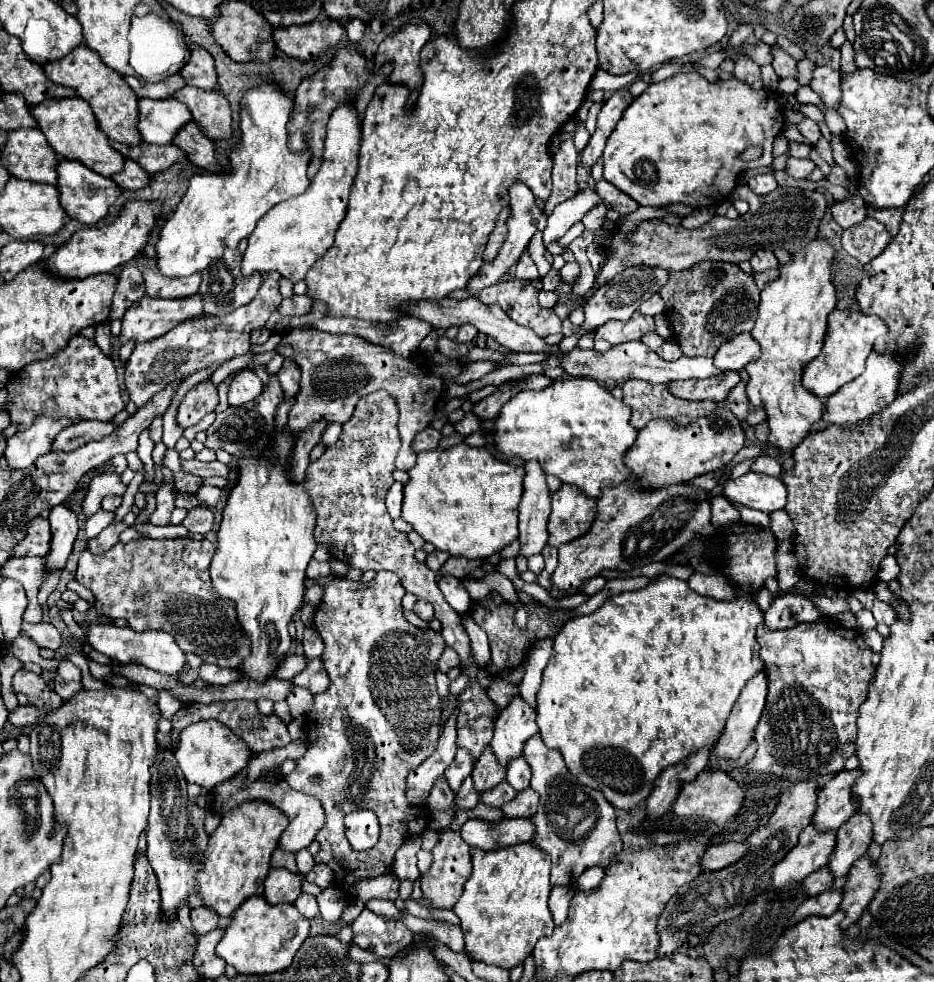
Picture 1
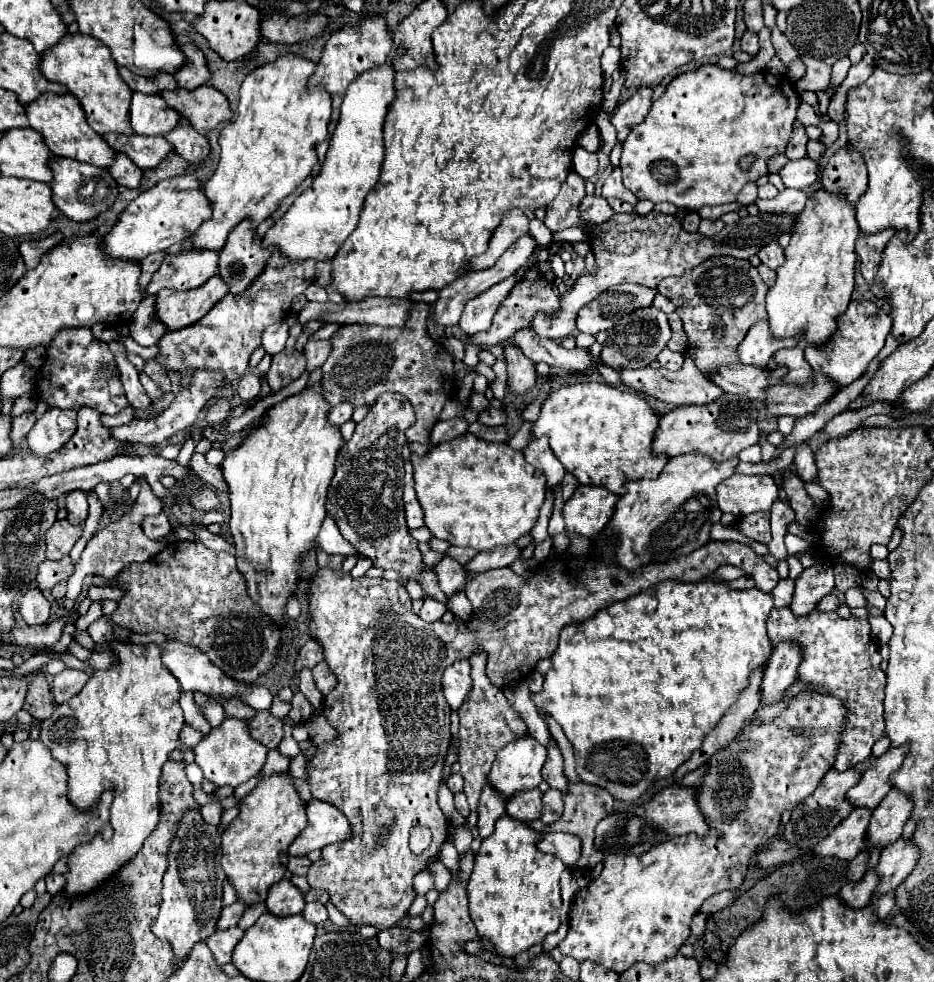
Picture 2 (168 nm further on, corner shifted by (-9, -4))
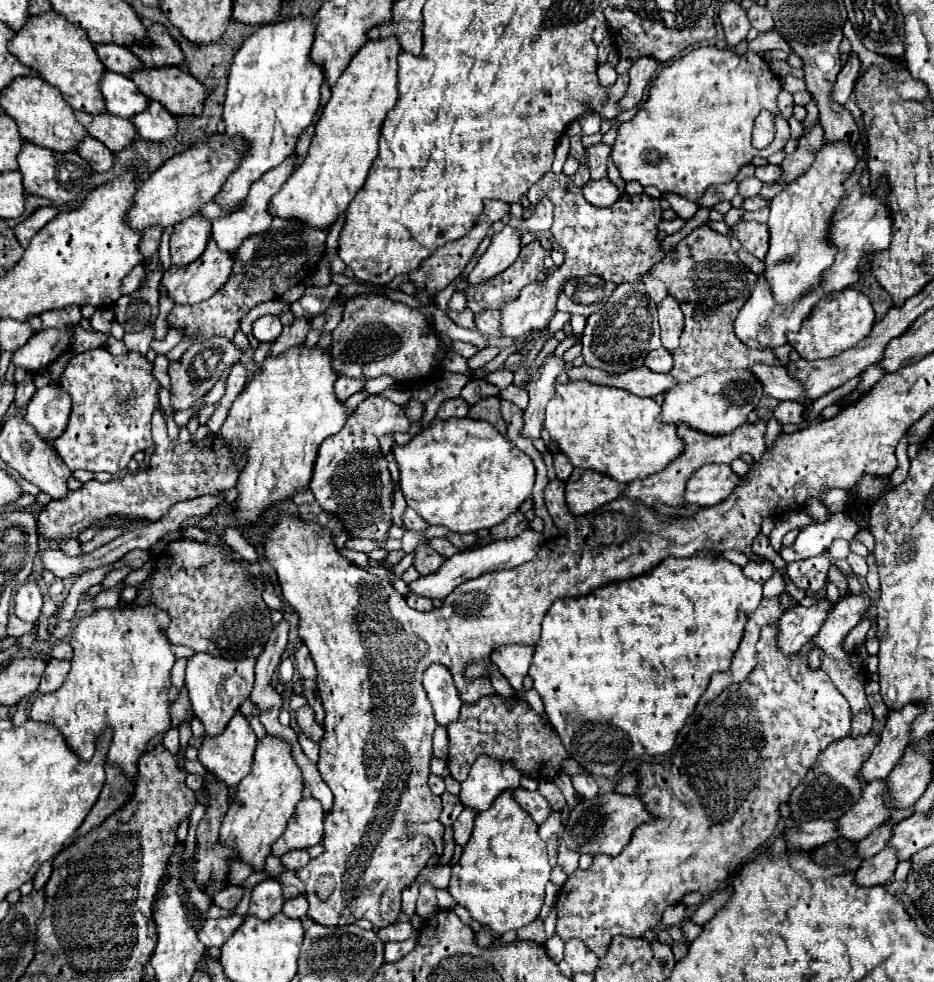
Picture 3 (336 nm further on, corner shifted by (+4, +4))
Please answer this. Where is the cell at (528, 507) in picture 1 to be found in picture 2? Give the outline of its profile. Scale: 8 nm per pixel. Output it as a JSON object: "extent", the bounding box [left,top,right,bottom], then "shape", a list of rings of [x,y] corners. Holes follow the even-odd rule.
{"extent":[523,436,565,492],"shape":[[[543,436],[543,438],[533,440],[531,444],[525,446],[525,452],[523,452],[523,454],[525,454],[525,460],[535,466],[537,476],[545,476],[545,480],[547,480],[547,490],[553,492],[553,490],[561,484],[561,480],[563,480],[563,476],[565,476],[565,470],[563,470],[561,462],[559,462],[559,460],[553,456],[553,452],[549,450],[547,438]]]}

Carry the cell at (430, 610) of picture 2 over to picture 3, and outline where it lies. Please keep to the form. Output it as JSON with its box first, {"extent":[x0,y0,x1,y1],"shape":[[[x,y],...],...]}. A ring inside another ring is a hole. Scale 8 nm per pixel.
{"extent":[406,594,434,612],"shape":[[[408,594],[408,596],[406,596],[406,602],[408,602],[408,606],[410,606],[410,608],[420,610],[420,612],[428,612],[428,610],[432,610],[432,608],[434,608],[434,606],[432,606],[432,600],[430,600],[430,598],[424,598],[424,596]]]}

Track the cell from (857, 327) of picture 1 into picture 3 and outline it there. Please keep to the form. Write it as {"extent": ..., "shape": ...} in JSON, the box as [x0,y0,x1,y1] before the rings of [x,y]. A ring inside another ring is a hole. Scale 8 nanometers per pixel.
{"extent":[788,288,874,360],"shape":[[[846,288],[838,294],[824,298],[802,322],[802,328],[798,332],[788,332],[788,342],[804,360],[832,358],[864,340],[870,334],[872,324],[874,324],[874,310],[868,296],[864,296],[854,288]]]}

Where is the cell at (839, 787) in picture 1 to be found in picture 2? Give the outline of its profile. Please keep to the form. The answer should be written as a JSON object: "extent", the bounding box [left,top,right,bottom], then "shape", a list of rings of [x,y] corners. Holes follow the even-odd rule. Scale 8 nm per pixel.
{"extent":[847,746,907,810],"shape":[[[905,746],[889,748],[883,756],[879,756],[861,776],[861,780],[847,792],[849,804],[855,804],[855,808],[867,808],[875,810],[877,804],[883,800],[883,796],[891,790],[889,776],[901,768],[901,762],[907,754]]]}

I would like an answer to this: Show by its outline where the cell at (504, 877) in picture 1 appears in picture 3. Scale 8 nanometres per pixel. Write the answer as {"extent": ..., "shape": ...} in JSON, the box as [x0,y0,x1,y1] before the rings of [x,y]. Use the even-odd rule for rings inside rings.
{"extent":[448,790,550,934],"shape":[[[504,790],[486,812],[476,816],[474,832],[462,848],[462,858],[452,866],[448,892],[482,926],[504,934],[538,918],[550,872],[548,850],[538,836],[538,824],[516,804],[512,790]]]}

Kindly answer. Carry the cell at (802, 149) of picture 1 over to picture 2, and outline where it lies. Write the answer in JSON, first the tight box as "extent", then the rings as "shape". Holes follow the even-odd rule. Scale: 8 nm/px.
{"extent":[785,122,809,160],"shape":[[[795,122],[795,126],[793,126],[793,136],[791,136],[791,140],[789,140],[789,148],[785,150],[785,156],[787,156],[789,160],[799,160],[799,158],[807,156],[807,142],[809,142],[809,138],[807,138],[807,134],[805,134],[803,124],[801,124],[801,122]]]}

